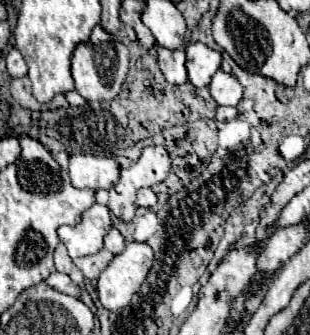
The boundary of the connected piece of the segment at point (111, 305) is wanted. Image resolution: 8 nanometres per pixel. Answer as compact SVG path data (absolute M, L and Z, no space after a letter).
M127 242L123 254L115 256L109 266L101 272L99 280L97 280L97 292L99 292L99 300L107 310L123 310L133 294L139 290L139 286L145 282L149 270L153 266L153 250L149 244L145 242Z

